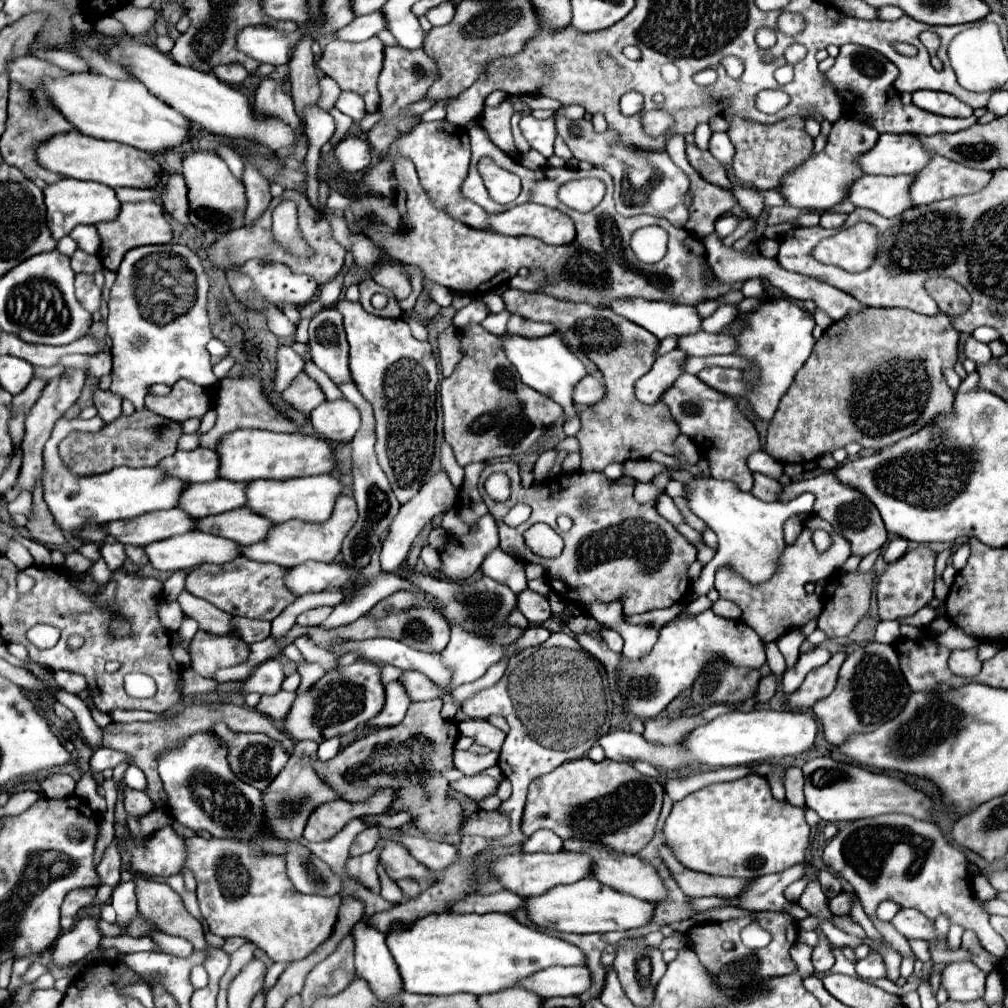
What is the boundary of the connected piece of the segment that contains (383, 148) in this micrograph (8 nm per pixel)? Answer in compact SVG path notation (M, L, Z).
M385 46L385 60L383 60L383 70L379 74L379 94L381 94L381 104L379 110L383 112L383 118L367 132L369 144L379 152L379 158L385 156L389 144L399 136L405 134L413 128L419 118L413 114L407 114L405 108L417 100L421 100L429 86L433 84L433 78L437 78L437 66L429 56L419 48L419 50L409 50L401 46Z

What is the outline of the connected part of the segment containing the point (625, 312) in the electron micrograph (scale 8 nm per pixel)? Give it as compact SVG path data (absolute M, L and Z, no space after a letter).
M615 300L611 304L619 316L639 324L655 334L659 340L667 336L697 334L701 332L703 318L695 306L683 306L673 302L649 302L649 300Z

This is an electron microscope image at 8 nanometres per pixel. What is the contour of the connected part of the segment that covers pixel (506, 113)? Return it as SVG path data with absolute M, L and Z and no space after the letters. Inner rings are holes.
M503 100L495 108L485 108L477 120L489 132L489 138L493 140L493 144L509 156L517 156L517 148L511 136L511 116L513 114L515 114L513 104L509 100Z

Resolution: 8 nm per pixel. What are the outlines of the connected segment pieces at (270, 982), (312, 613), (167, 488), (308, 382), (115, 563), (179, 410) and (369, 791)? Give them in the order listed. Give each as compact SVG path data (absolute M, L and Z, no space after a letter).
M276 962L273 964L273 966L268 968L264 986L261 991L268 991L270 988L272 988L275 985L275 982L277 982L279 979L279 976L283 973L283 970L285 970L285 964L283 964L283 962Z
M329 606L307 610L307 612L303 612L303 614L297 618L297 624L299 624L299 626L319 626L319 624L331 614L331 610L333 610L333 608L329 608Z
M96 415L91 420L59 420L53 428L51 438L47 440L43 448L43 500L49 506L49 512L55 518L55 524L63 532L79 532L85 524L105 524L111 520L123 520L141 516L145 512L155 512L161 508L175 508L179 502L179 494L185 486L181 480L173 480L167 476L161 476L159 468L129 468L119 466L105 474L95 476L75 476L60 459L57 454L57 444L63 436L67 436L71 430L97 432L104 426L104 422Z
M301 372L293 380L293 384L283 392L281 398L287 406L291 406L293 410L297 410L305 416L309 416L311 410L317 408L325 400L325 396L323 396L321 388L317 386L317 382L313 382L305 372Z
M113 542L113 544L103 544L101 556L105 558L109 570L119 570L119 568L125 564L125 560L127 560L125 548L123 548L121 544L117 544L117 542Z
M179 380L165 396L145 396L145 406L155 414L163 414L169 420L185 422L187 418L203 418L211 408L211 394L207 388L193 384L191 380Z
M441 698L427 700L427 702L415 702L409 706L401 724L391 726L391 728L379 728L379 730L371 732L369 736L355 740L353 744L343 748L333 760L329 760L329 762L317 760L317 764L313 768L317 768L321 778L329 786L333 786L333 790L347 802L367 800L375 792L389 788L395 792L395 800L387 810L389 814L395 814L401 810L409 812L413 816L411 822L423 834L439 834L439 836L455 834L461 828L465 816L463 816L463 806L449 792L449 780L443 776L445 768L453 768L453 758L451 758L451 754L453 754L453 720L441 718L441 706L443 706Z

